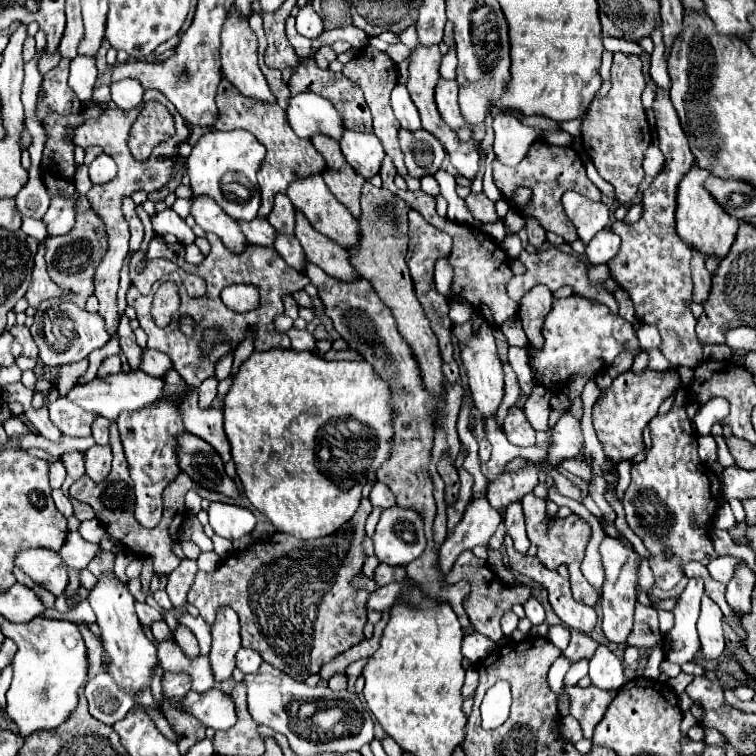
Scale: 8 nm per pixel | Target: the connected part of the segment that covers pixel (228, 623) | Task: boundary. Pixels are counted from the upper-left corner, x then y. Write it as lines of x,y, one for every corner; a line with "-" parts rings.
221,608
217,612
217,620
215,626
211,628
211,634
213,634
213,646
209,652
209,660
215,686
219,686
227,678
231,678
231,672
235,668
235,654
241,648
237,614
231,608

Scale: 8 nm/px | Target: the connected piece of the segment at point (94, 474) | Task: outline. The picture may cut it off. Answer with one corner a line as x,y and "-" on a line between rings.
99,444
89,448
85,452
85,468
93,482
103,482
111,470
111,448

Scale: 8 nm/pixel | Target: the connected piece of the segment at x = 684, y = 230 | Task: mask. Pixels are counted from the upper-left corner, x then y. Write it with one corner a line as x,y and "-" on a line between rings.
693,162
691,170
681,178
679,190
677,190
677,210
675,210
675,220
677,220
677,234
693,248
701,250
705,256
727,256
737,228
739,220
731,214
727,214
707,190
703,190
703,182
711,176
709,170
703,170

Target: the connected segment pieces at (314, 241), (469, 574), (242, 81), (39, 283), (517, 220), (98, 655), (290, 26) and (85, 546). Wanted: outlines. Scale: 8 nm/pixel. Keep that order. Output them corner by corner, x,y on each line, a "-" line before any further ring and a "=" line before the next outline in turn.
297,210
295,232
293,234
301,242
305,258
309,262
317,264
321,270
325,270
327,274
331,274
331,276
335,276
339,280
357,278
357,272
351,268
345,250
337,242
331,242
331,238
319,234
307,222
307,218
301,214
301,210
=
463,550
463,554
459,554
459,558
455,560
455,566
451,568
451,574
447,574
447,582
459,582
459,580
467,580
471,582
471,594
465,598
465,612
469,614
469,620
473,624
473,628
479,634
485,634
487,638
491,638
493,642
497,642
499,638
503,638
499,620
501,616
511,610
513,604
523,604
527,598
531,598
531,588
527,586
519,586
515,588
507,588
501,584
501,580
495,576
493,570
489,570
487,562
477,558
471,550
=
235,4
227,10
227,20
223,24
223,32
221,32
221,68
223,74
239,88
241,94
261,100
261,102
275,102
275,96
271,94
265,76
259,70
259,62
257,62
257,34
251,30
249,20
247,18
239,18
239,14
235,14
=
39,244
39,252
35,256
35,268
33,268
33,276
31,276
31,286
25,294
25,298
31,308
37,308
41,304
41,300
59,298
61,294
63,294
63,290
59,286
55,286
51,282
51,278
47,276
45,260
43,260
43,244
=
511,208
511,210
507,212
507,216
505,216
505,224
507,224
513,232
519,232
519,230
525,226
525,218
523,218
517,210
=
79,622
77,626
79,626
79,632
81,632
81,636
85,640
85,646
89,650
89,654
87,654
87,658
89,658
89,676
87,678
91,678
91,676
95,676
95,674
101,672
103,646
101,646
99,638
95,634
91,634
91,630
89,630
89,626
85,622
=
289,16
289,20
287,20
287,38
289,38
289,42
293,44
293,48
295,48
295,52
299,56
311,56
313,54
311,42
307,38
297,34
297,30
295,30
295,18
293,16
=
69,532
59,554
69,568
81,570
89,564
89,560
97,554
97,550
99,550
99,544
91,544
87,540
83,540
79,532

